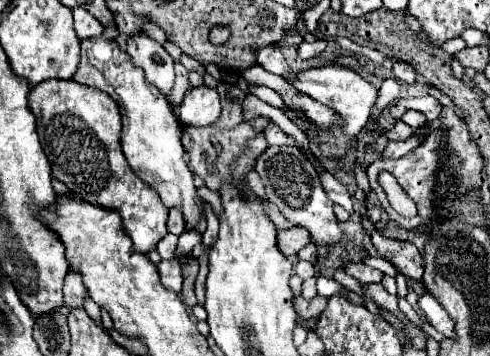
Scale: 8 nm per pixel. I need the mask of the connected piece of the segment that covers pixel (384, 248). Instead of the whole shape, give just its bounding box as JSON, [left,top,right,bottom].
[371,230,423,280]

